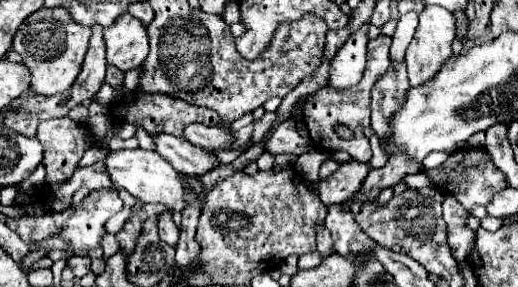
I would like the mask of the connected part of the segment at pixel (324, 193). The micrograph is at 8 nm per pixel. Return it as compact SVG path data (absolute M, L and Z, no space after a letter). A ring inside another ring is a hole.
M360 162L342 164L332 176L318 182L318 196L322 204L324 206L340 204L346 198L350 198L354 192L360 190L360 184L366 178L366 172L368 172L366 164L360 164Z

